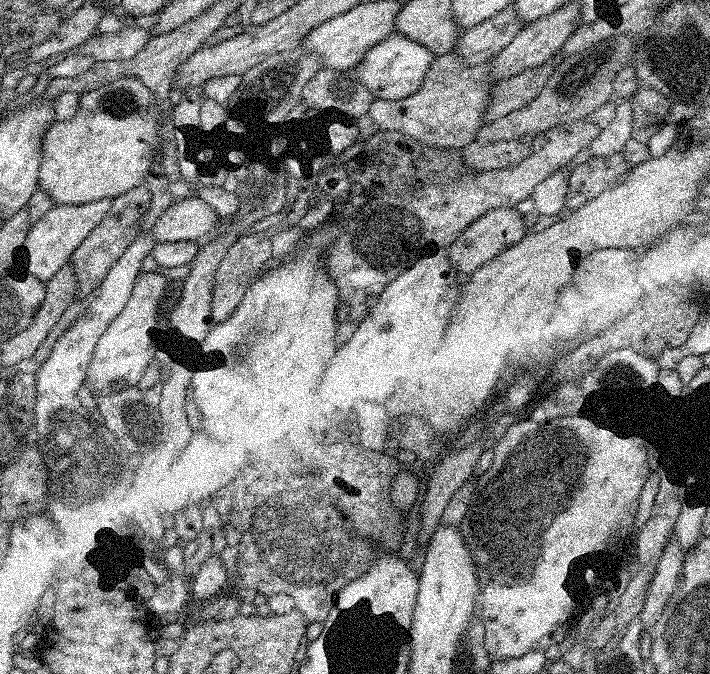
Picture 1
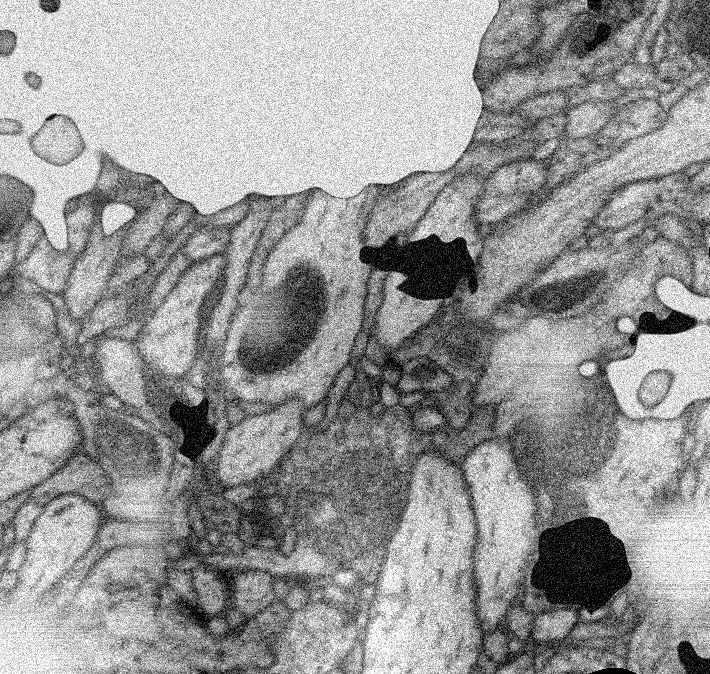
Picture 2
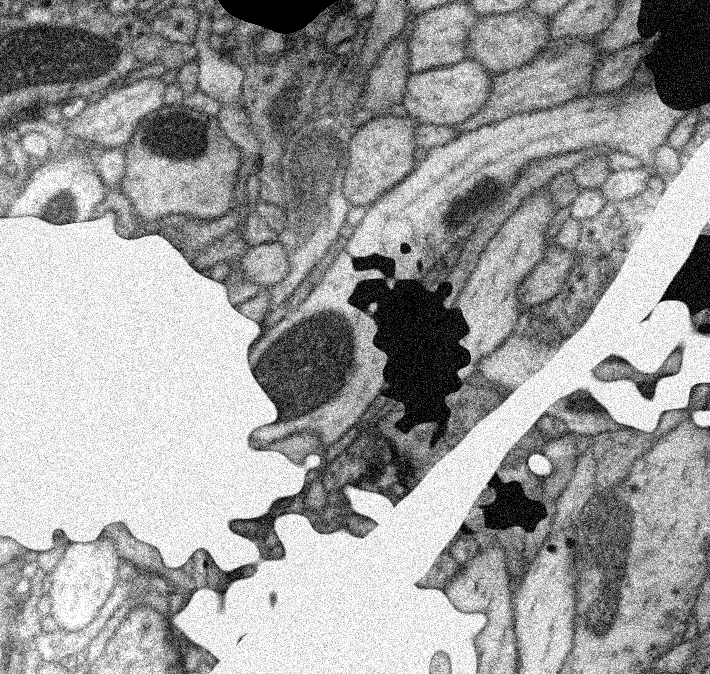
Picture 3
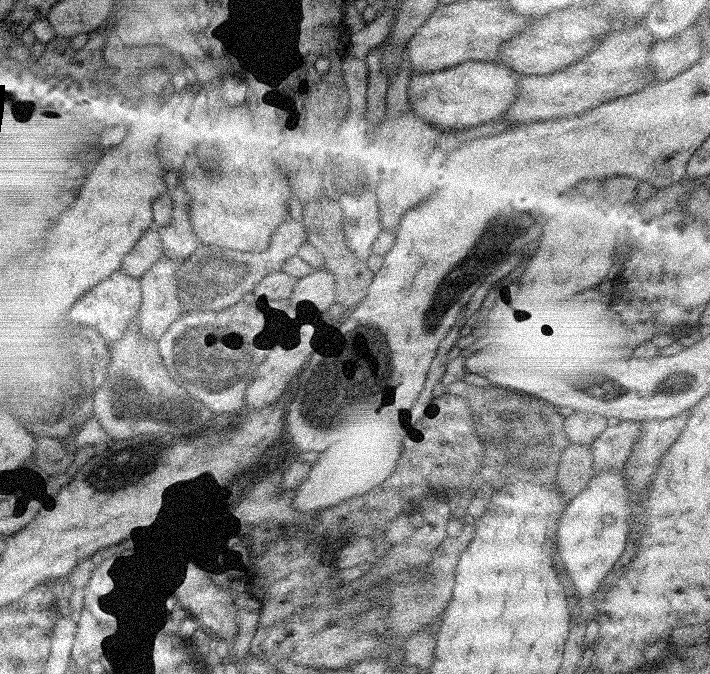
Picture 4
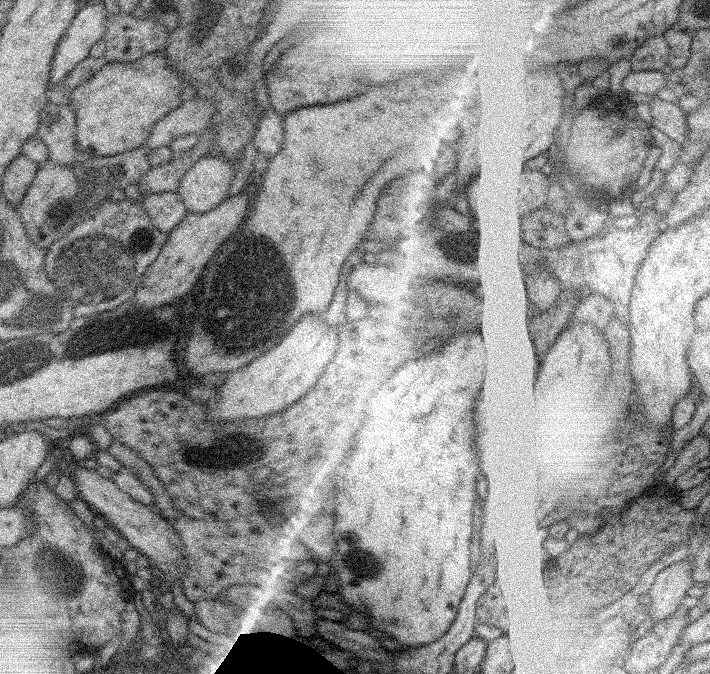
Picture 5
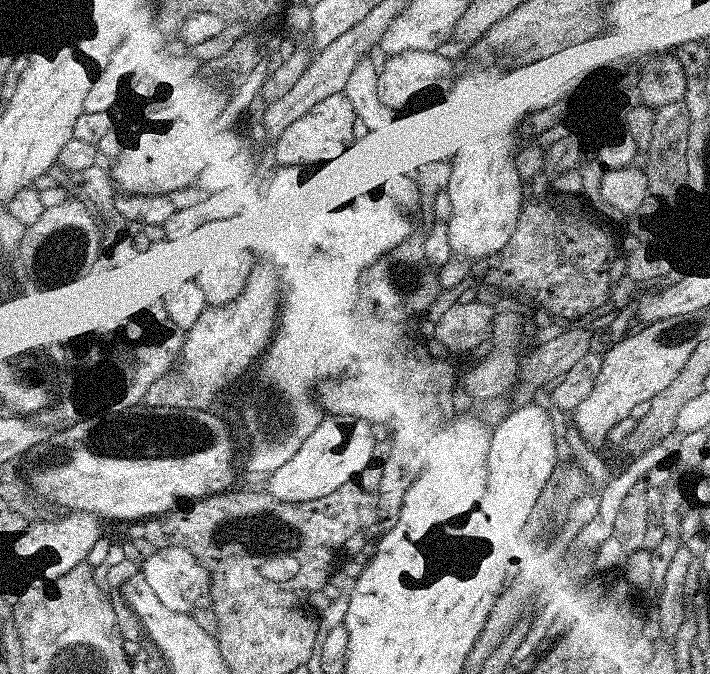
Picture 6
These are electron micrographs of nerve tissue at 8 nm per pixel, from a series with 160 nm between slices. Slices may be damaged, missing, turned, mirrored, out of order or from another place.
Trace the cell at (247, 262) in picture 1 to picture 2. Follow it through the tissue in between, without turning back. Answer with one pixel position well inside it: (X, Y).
(282, 219)

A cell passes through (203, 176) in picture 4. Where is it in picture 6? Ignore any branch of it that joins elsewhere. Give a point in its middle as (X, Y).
(164, 151)

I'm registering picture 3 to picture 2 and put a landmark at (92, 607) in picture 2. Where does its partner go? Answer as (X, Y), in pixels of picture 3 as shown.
(109, 671)

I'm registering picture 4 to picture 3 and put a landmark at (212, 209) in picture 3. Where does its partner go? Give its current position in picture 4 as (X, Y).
(250, 249)

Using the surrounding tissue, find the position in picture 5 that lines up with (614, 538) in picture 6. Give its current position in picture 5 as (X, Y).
(677, 449)

